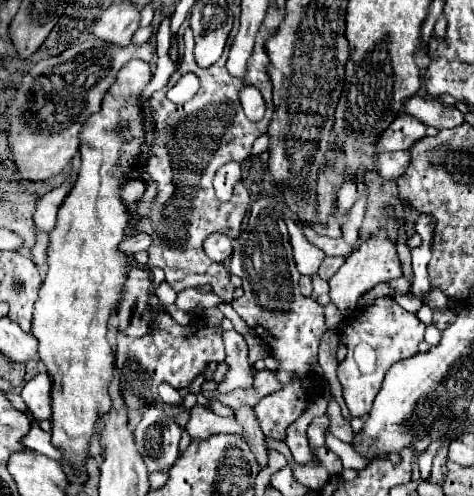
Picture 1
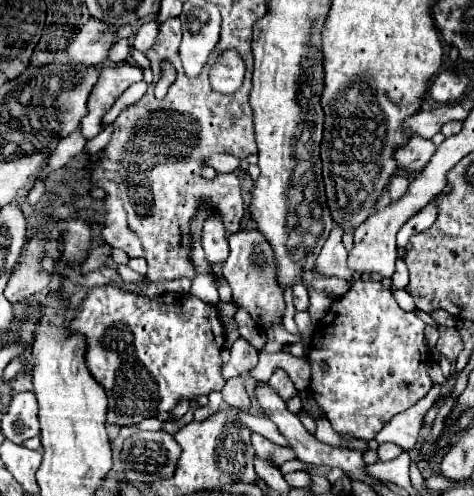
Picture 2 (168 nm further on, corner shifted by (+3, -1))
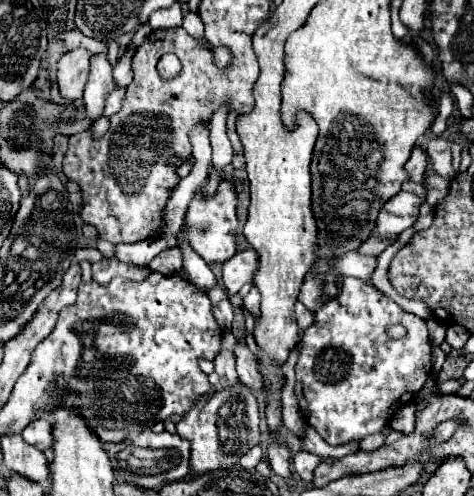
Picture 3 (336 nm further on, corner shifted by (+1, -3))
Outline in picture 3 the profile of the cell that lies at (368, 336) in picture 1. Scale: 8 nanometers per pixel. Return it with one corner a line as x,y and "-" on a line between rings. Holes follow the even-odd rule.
344,277
342,283
340,297
318,307
312,327
300,335
294,387
306,423
330,445
342,445
352,439
360,441
366,435
380,431
392,419
396,409
418,395
432,371
432,343
424,319
402,311
390,297
360,279
-
390,323
402,323
408,333
402,339
390,339
386,335
386,325

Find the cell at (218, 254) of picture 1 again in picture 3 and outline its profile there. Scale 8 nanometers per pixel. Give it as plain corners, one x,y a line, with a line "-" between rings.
224,177
218,183
214,197
204,197
198,189
188,203
182,229
186,231
188,245
206,261
206,263
224,263
236,253
236,187
232,177

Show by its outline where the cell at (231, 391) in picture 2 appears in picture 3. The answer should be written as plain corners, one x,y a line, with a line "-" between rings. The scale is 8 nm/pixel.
220,349
216,359
214,359
214,371
220,375
220,383
224,387
232,387
234,383
238,383
238,375
236,375
236,367
234,367
234,355
228,349

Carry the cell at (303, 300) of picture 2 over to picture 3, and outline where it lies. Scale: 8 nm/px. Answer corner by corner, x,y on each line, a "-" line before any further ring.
296,301
296,323
298,323
300,331
304,331
312,325
312,313
300,301

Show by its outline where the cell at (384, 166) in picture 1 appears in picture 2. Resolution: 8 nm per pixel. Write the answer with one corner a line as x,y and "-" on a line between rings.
412,137
406,145
394,151
394,161
404,173
420,173
428,165
434,151
436,147
432,141
424,141
422,137

